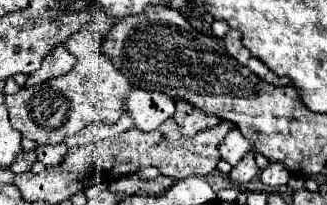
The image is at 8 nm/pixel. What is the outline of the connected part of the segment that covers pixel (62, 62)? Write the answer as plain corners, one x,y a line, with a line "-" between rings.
59,45
57,49
53,49
53,53
49,53
49,57
45,57
45,61
41,63
41,69
37,69
37,73
31,73
25,81
25,87
33,87
41,81
53,79
57,75
67,73
71,67
75,65
75,57
63,47

